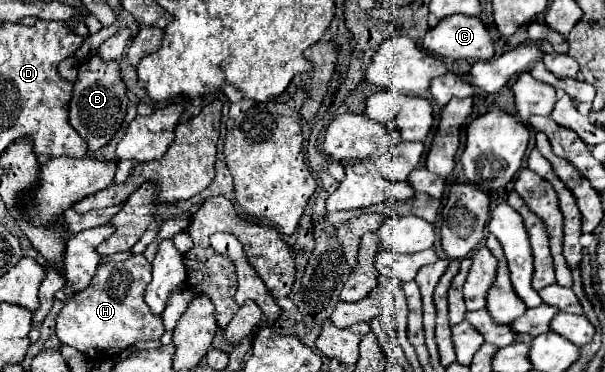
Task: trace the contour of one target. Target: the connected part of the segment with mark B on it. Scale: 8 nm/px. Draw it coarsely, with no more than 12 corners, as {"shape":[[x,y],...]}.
{"shape":[[115,60],[79,64],[69,124],[103,148],[123,124],[125,84]]}

